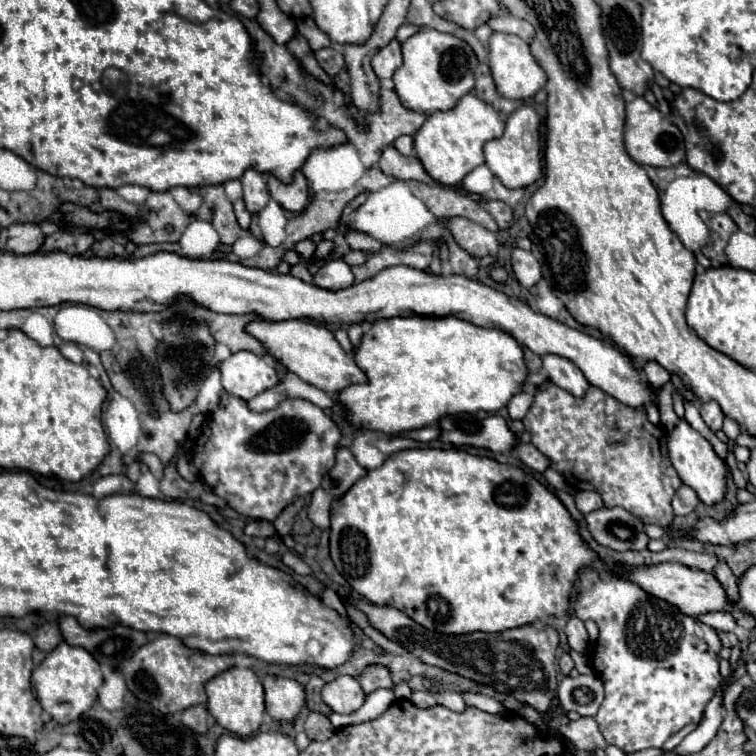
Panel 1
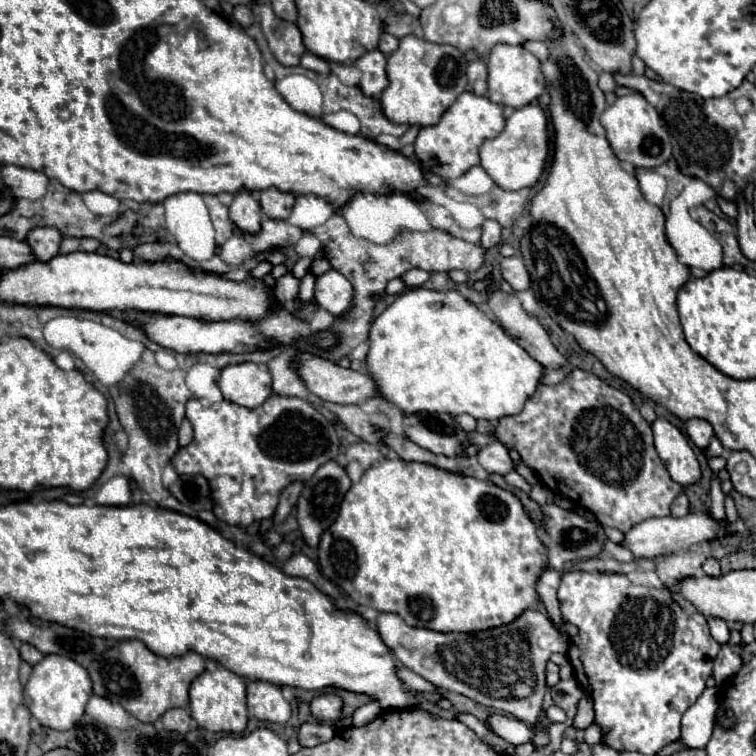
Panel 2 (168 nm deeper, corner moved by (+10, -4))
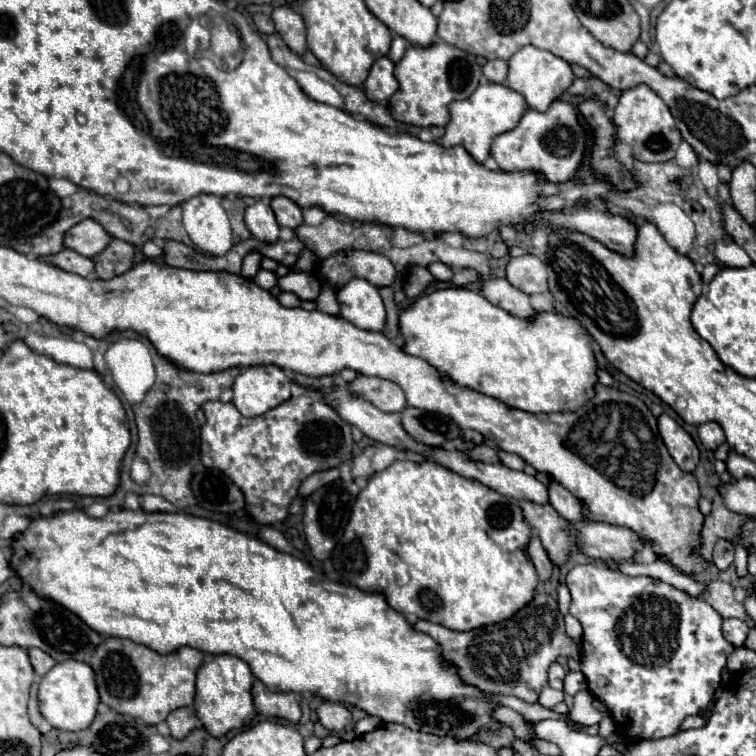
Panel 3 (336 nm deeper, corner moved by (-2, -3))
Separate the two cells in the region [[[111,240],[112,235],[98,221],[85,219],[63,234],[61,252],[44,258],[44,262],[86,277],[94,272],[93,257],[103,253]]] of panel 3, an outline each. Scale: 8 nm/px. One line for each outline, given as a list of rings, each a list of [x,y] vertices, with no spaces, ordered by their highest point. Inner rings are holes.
[[[85,219],[76,223],[62,236],[62,248],[75,250],[82,256],[93,258],[107,249],[112,235],[98,221]]]
[[[62,248],[59,254],[44,258],[44,262],[59,266],[62,270],[67,270],[72,274],[79,274],[82,277],[92,274],[95,266],[93,258],[82,256],[82,254],[68,248]]]

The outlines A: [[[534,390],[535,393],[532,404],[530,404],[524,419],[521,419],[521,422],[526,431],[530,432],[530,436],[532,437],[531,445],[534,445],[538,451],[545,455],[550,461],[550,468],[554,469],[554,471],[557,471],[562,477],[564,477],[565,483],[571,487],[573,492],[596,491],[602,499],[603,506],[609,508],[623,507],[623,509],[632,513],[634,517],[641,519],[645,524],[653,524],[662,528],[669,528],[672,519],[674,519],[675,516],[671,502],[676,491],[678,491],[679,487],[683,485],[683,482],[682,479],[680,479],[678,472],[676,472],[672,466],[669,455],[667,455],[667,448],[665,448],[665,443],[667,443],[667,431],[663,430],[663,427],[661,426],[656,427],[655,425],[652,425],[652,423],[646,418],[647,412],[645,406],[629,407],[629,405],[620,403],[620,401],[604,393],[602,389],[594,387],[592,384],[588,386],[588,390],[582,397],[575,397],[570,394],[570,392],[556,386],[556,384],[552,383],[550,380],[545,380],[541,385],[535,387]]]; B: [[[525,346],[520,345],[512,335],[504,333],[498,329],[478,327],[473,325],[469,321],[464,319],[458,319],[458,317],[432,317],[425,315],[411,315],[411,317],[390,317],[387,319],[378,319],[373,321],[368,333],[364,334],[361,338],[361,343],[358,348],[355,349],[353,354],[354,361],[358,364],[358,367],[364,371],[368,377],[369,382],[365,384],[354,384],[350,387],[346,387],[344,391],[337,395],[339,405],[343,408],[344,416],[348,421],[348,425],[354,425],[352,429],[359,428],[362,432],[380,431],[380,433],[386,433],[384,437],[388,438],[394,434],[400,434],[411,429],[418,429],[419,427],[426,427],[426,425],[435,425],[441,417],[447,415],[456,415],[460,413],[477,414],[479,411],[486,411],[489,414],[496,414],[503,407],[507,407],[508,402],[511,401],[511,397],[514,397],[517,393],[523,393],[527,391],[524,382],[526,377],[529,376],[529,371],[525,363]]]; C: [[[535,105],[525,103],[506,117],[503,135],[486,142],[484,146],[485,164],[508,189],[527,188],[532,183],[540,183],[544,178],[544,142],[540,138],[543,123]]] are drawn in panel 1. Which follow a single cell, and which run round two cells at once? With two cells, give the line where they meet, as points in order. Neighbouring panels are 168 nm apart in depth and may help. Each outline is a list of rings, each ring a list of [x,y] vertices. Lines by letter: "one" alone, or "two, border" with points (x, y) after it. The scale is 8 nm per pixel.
A: one
B: one
C: one

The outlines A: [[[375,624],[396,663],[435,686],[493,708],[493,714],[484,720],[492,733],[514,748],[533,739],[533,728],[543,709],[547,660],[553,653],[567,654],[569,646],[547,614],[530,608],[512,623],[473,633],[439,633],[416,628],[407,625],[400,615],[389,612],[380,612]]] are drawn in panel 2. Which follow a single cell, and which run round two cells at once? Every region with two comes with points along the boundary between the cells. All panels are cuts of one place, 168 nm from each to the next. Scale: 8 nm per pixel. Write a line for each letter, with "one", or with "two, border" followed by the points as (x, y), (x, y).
A: two, border (494, 711), (504, 711), (532, 728)

